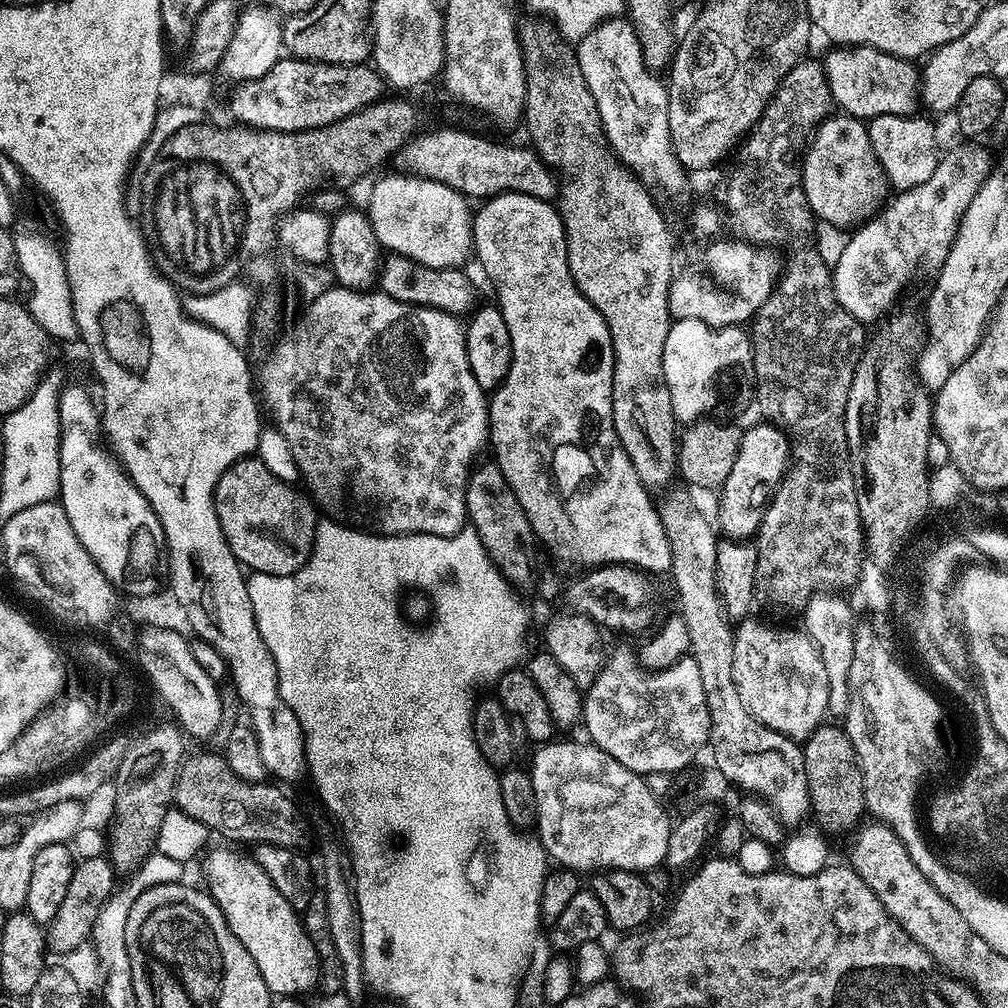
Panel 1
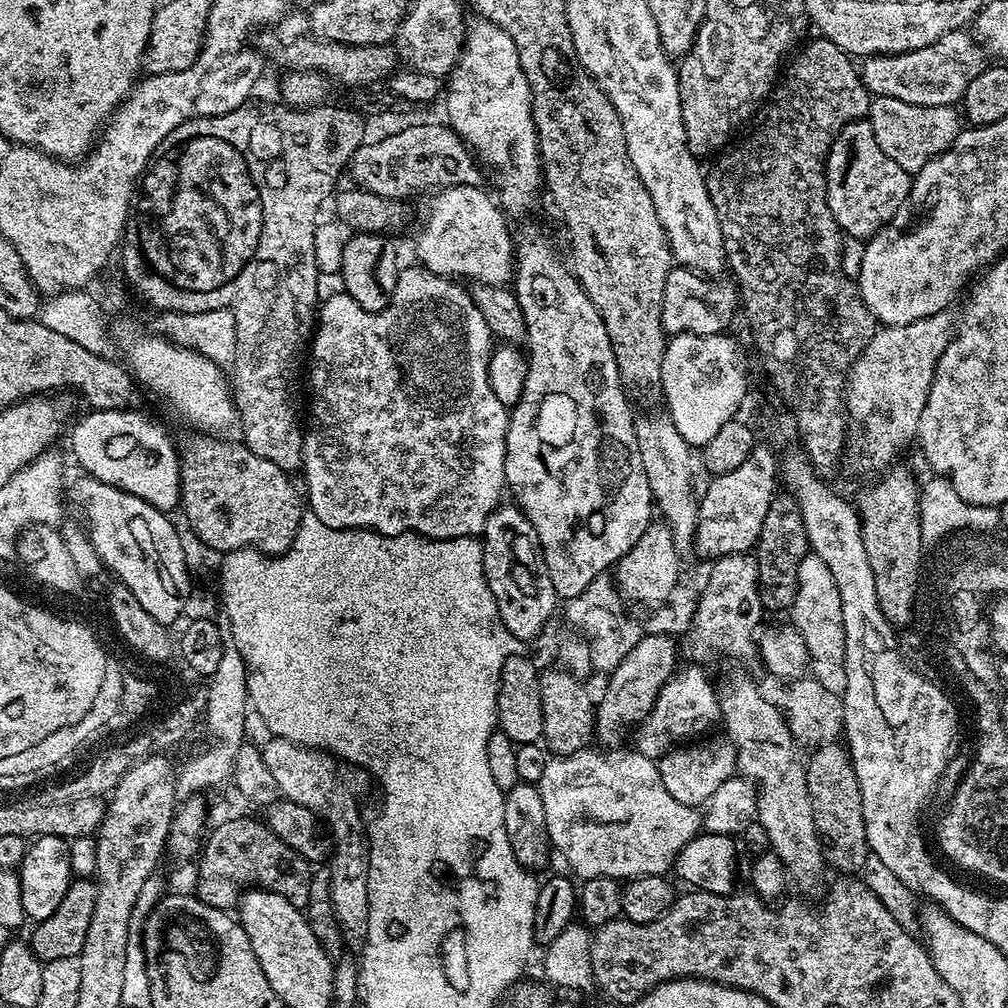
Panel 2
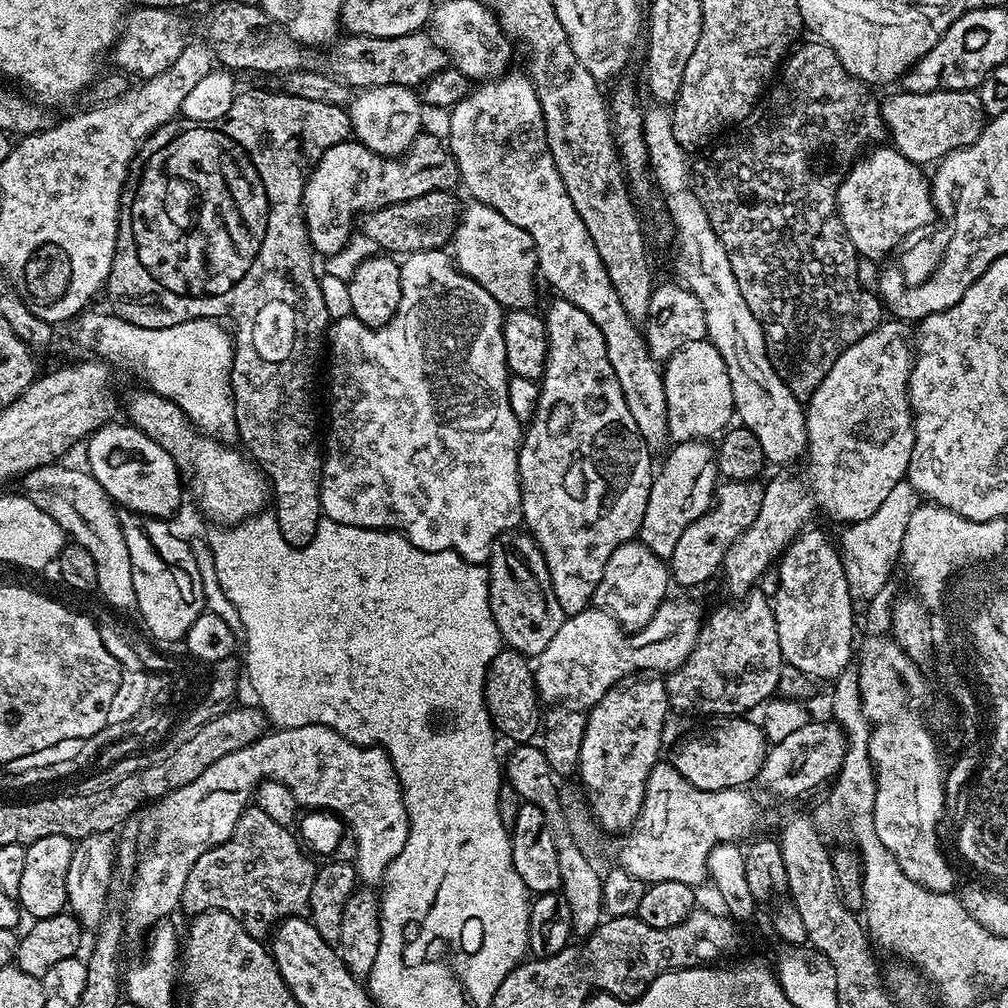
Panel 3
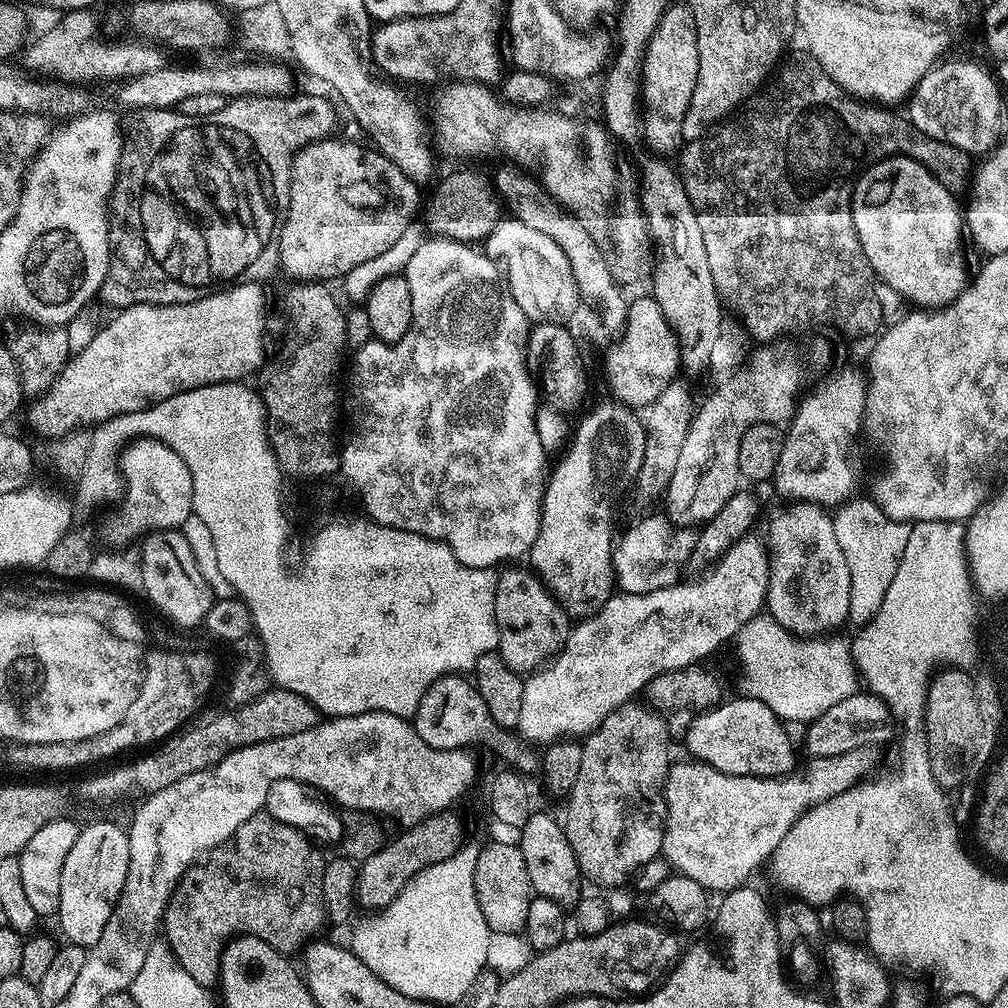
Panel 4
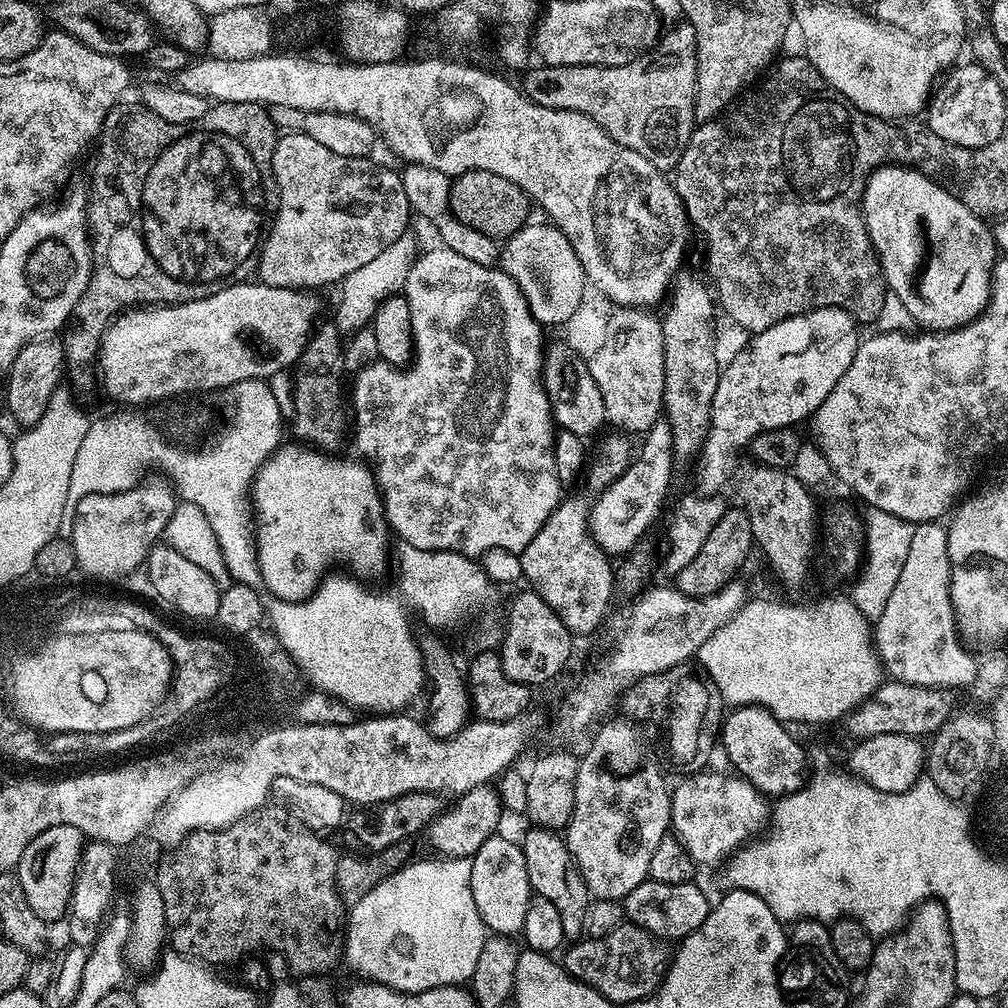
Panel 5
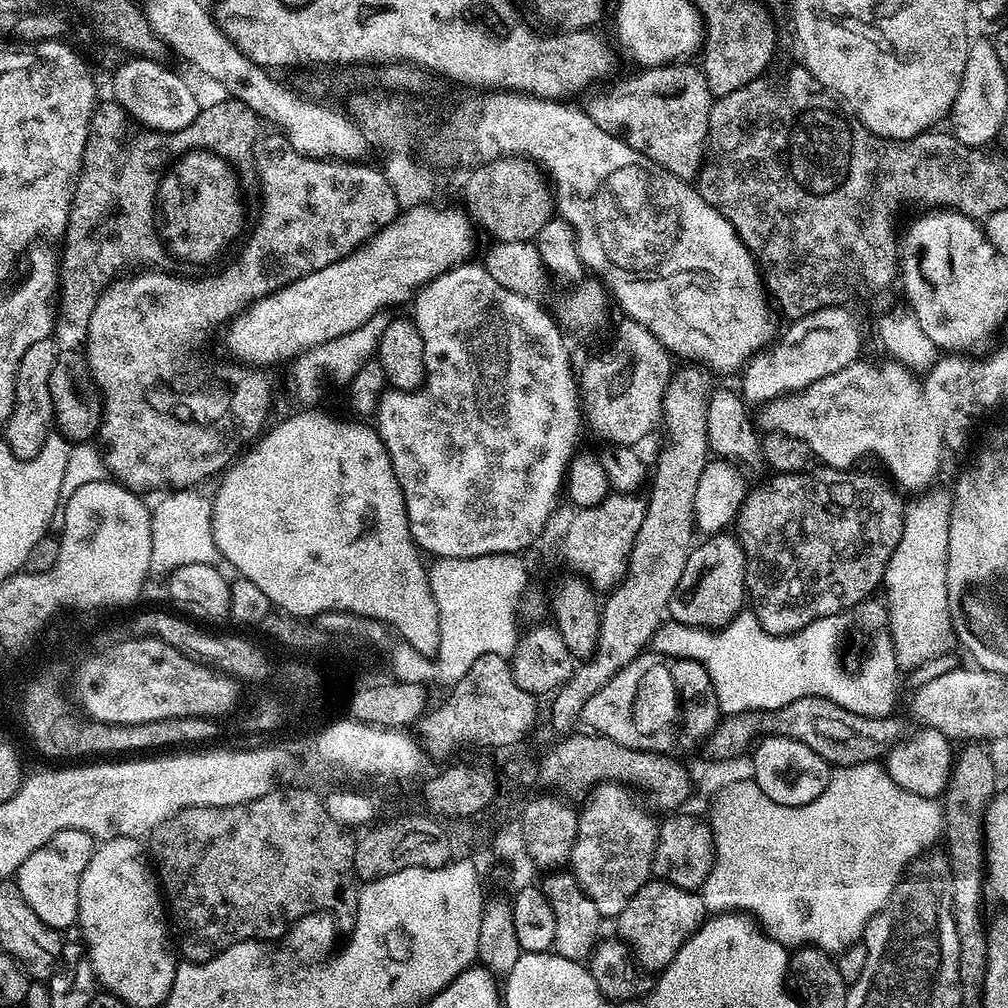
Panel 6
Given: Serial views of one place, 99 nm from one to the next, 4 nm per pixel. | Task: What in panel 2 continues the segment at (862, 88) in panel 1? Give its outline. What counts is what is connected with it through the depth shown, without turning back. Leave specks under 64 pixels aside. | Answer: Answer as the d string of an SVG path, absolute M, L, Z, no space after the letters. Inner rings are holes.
M967 31L944 32L930 46L918 50L897 52L895 56L869 56L859 69L865 88L873 97L898 98L914 106L956 106L961 103L966 88L986 67L986 56Z

